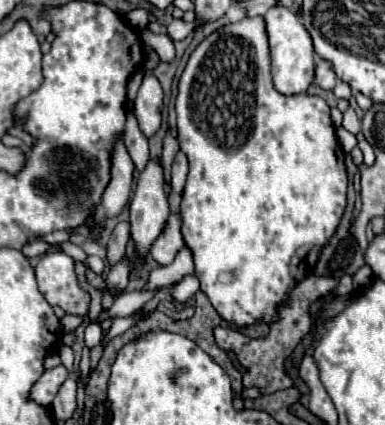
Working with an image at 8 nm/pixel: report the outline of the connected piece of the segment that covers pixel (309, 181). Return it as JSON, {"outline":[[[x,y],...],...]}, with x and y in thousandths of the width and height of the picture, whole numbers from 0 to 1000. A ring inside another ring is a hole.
{"outline":[[[636,38],[631,47],[610,56],[590,56],[538,85],[496,127],[470,188],[465,188],[465,221],[455,240],[460,259],[460,329],[465,348],[486,362],[491,372],[491,414],[486,433],[475,447],[475,471],[470,471],[470,551],[481,574],[501,593],[506,612],[506,649],[522,664],[522,682],[538,692],[543,711],[553,725],[569,734],[569,744],[616,767],[657,767],[668,758],[714,758],[725,744],[725,725],[745,720],[756,711],[756,687],[766,682],[771,664],[787,664],[818,631],[834,588],[844,574],[860,565],[860,555],[875,546],[886,527],[886,508],[901,485],[901,400],[896,400],[896,358],[881,339],[881,325],[870,315],[870,296],[860,287],[855,249],[839,231],[829,226],[803,226],[803,221],[771,221],[771,226],[740,226],[725,221],[709,207],[704,193],[704,169],[699,169],[699,104],[694,104],[694,80],[688,80],[688,52],[683,42],[652,42]]]}

